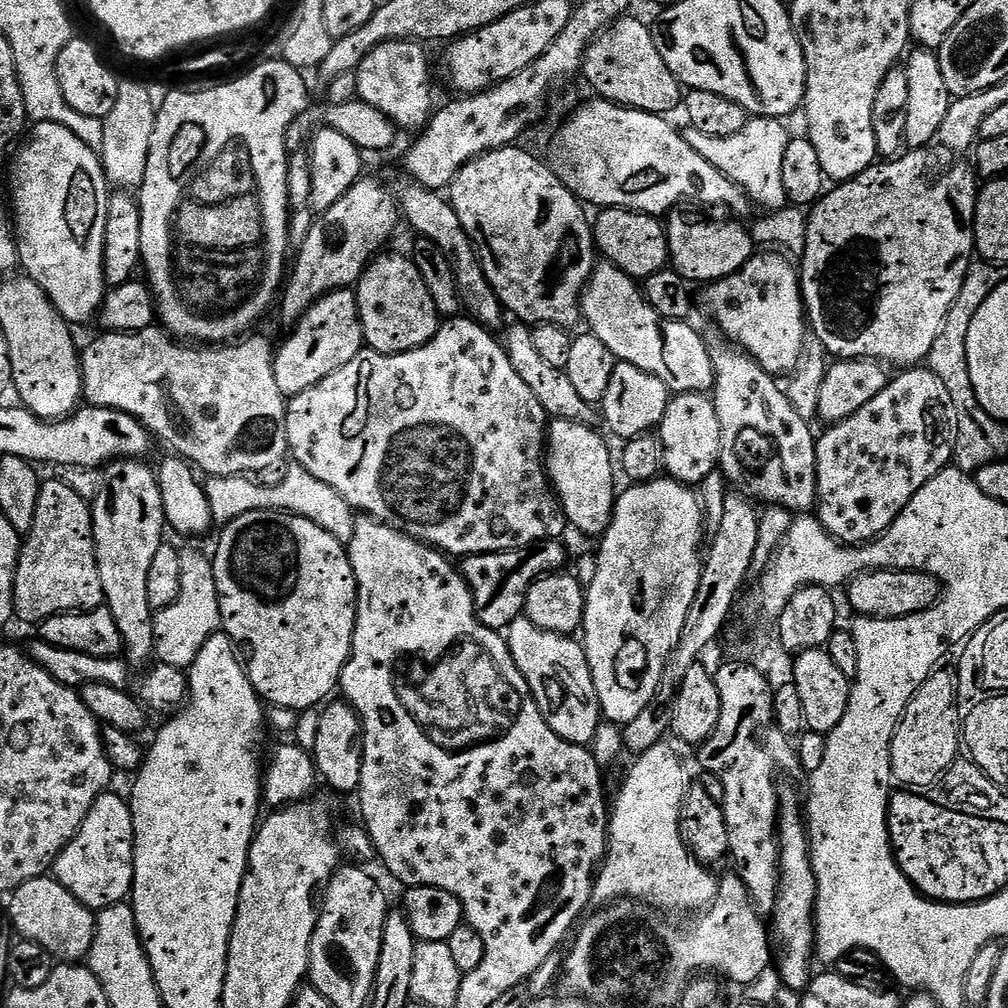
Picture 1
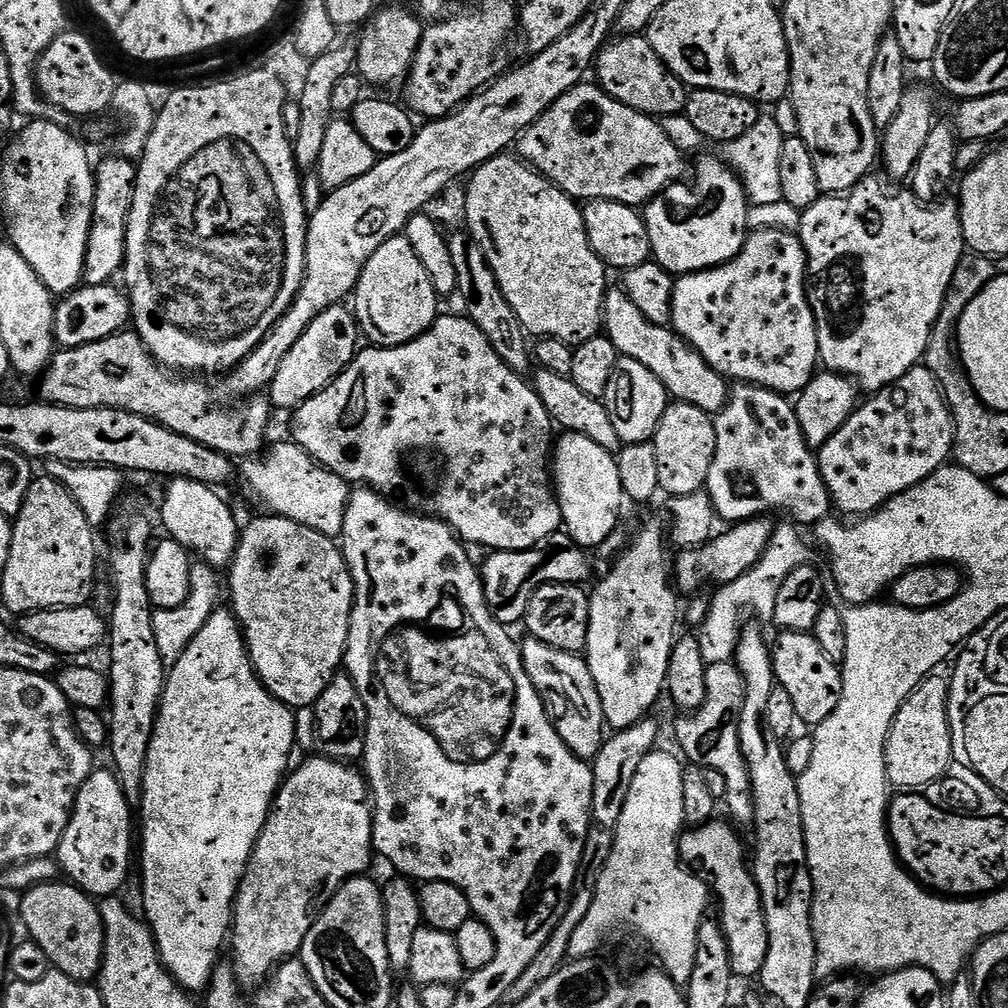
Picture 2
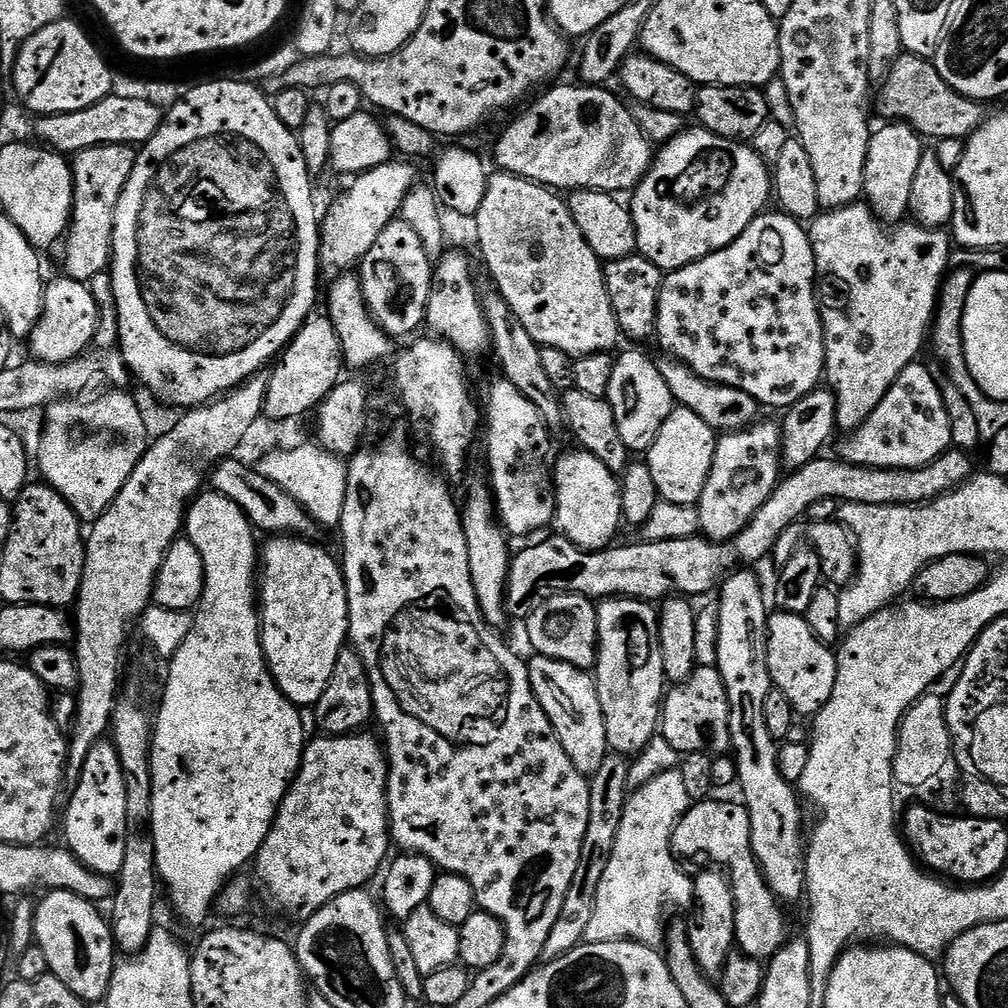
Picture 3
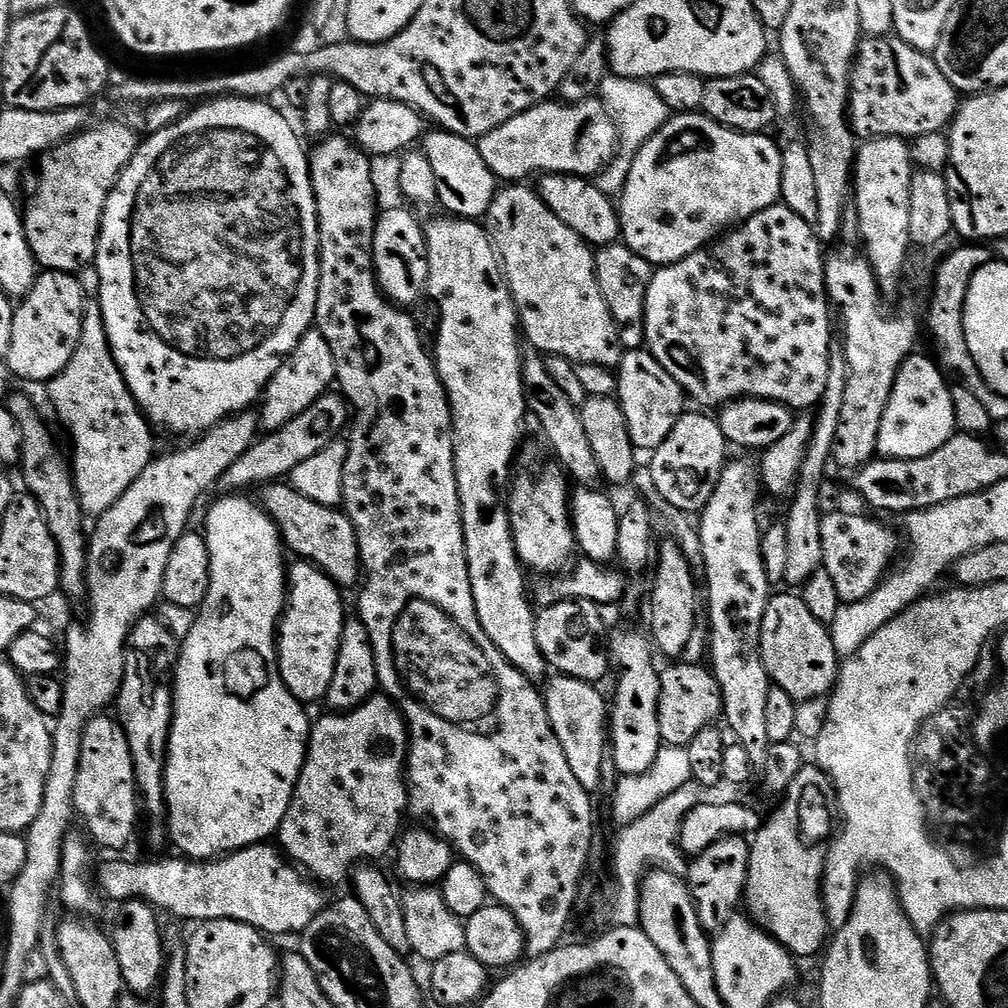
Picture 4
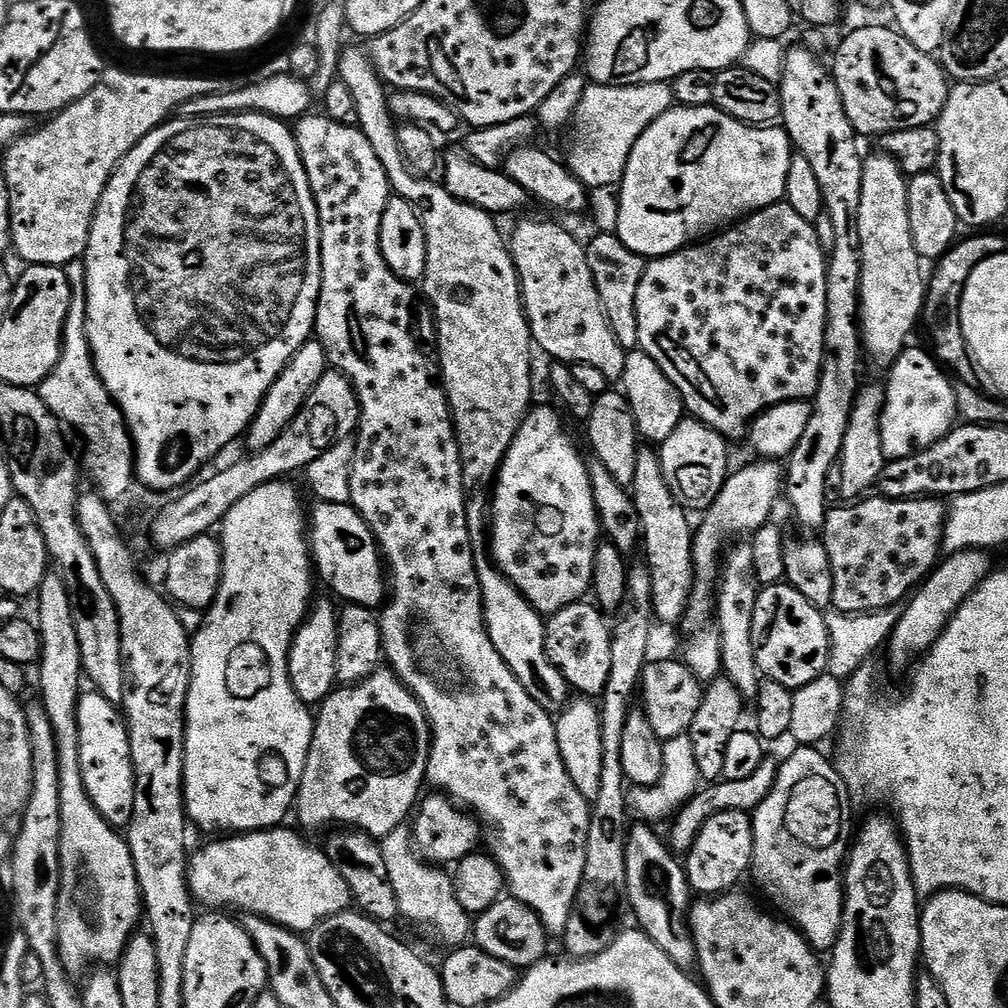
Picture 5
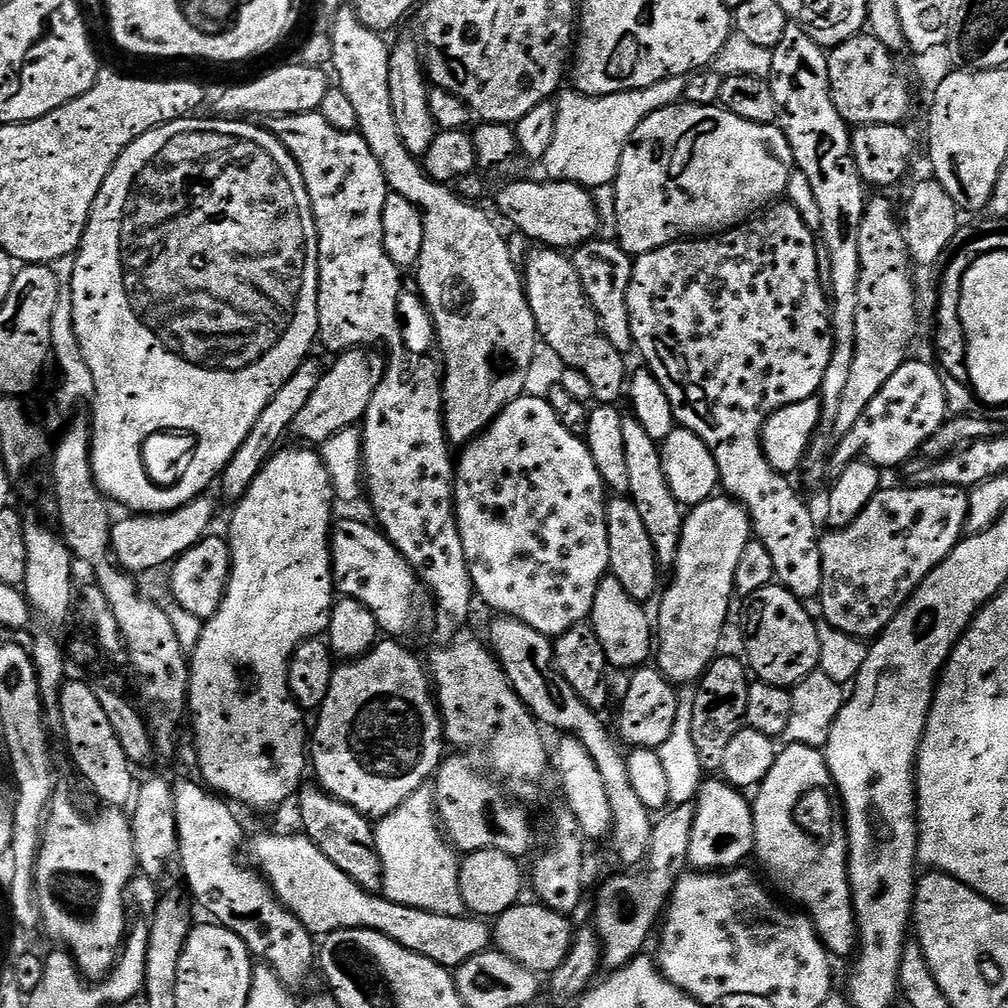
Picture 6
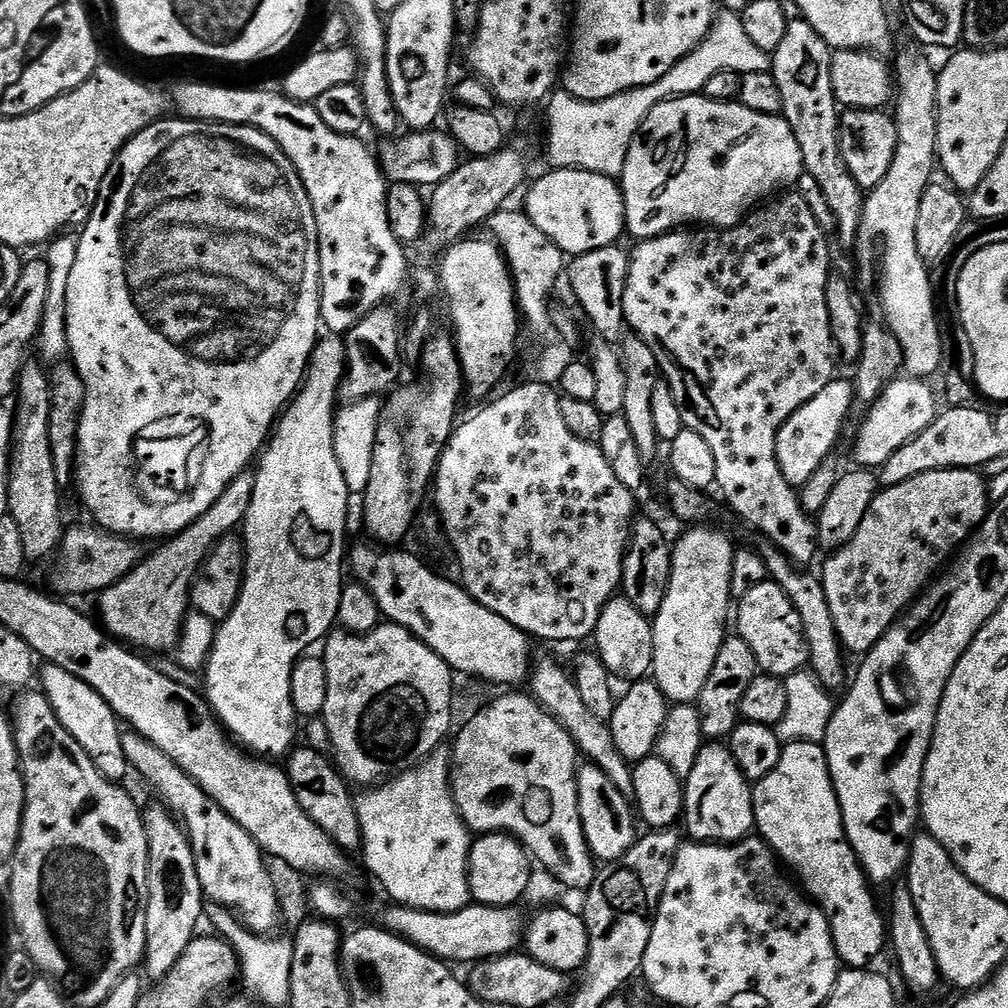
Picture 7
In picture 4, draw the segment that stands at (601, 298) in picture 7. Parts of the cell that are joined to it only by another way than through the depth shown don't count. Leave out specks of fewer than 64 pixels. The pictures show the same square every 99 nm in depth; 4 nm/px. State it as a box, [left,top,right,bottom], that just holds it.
[594,242,654,350]

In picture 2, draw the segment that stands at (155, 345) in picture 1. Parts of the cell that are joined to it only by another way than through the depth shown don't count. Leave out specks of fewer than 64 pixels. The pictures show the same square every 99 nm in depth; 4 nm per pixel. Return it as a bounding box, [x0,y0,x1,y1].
[39,330,274,458]

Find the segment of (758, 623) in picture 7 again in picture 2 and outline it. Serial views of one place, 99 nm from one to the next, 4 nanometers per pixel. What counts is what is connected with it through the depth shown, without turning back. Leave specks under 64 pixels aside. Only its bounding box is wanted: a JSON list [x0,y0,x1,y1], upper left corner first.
[771,632,842,726]

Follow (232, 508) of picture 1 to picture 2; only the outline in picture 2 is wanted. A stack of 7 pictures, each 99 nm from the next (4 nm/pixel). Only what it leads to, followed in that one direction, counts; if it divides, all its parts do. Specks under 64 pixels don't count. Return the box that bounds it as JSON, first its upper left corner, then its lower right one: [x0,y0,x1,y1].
[242,442,350,537]

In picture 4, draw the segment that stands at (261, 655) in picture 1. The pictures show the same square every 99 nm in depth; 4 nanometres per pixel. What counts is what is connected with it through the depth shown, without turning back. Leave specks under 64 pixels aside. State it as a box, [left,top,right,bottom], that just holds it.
[276,562,346,702]

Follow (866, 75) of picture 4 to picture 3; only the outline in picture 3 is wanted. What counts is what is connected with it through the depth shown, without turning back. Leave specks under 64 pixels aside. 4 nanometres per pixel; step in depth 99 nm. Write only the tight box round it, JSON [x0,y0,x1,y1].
[874,54,986,141]

